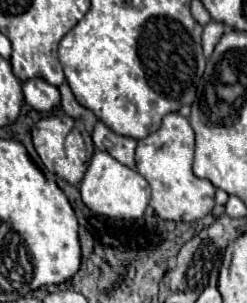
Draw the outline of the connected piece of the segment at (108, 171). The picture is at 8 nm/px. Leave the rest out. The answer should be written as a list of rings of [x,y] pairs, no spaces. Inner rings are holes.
[[[96,150],[80,182],[80,194],[84,204],[92,212],[98,212],[110,218],[140,218],[148,206],[150,190],[148,190],[148,182],[144,180],[144,176],[138,174],[138,170],[120,164],[108,152]]]

